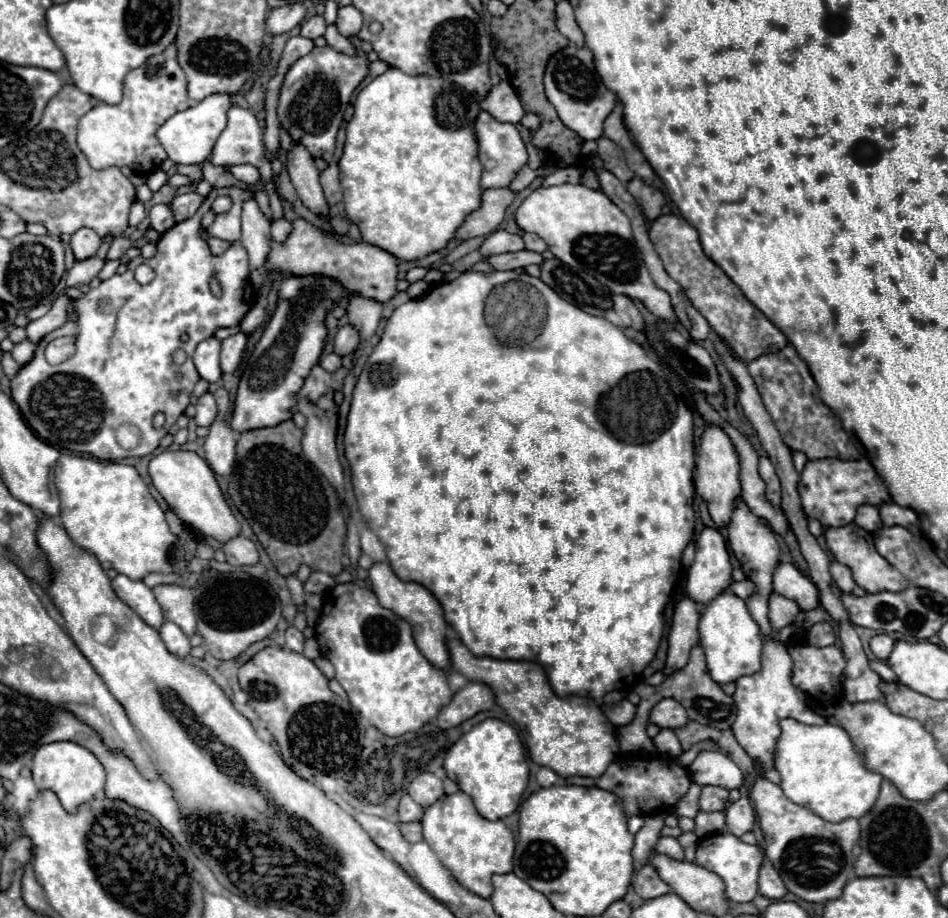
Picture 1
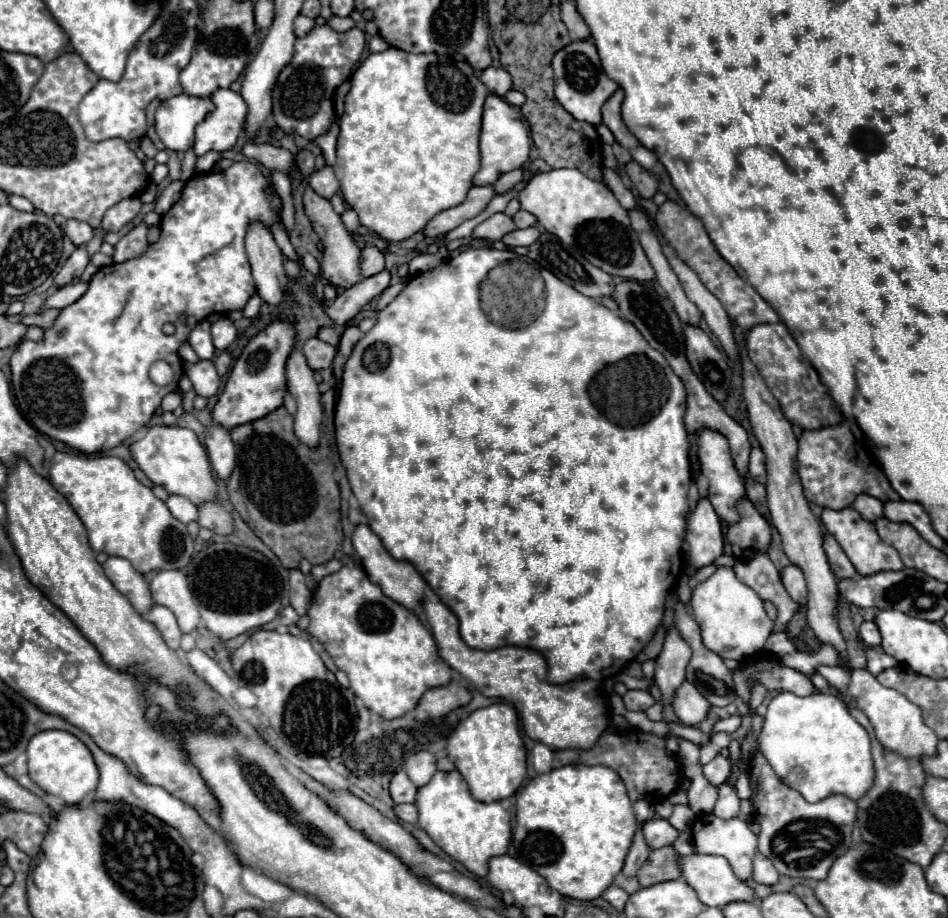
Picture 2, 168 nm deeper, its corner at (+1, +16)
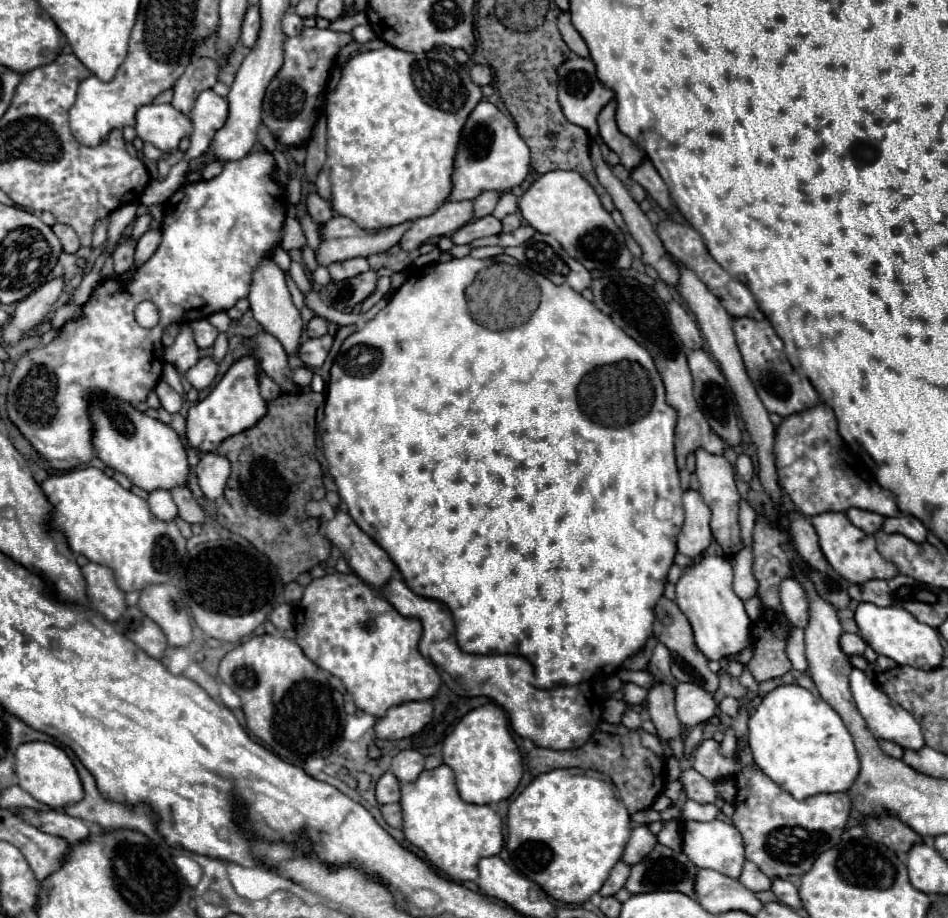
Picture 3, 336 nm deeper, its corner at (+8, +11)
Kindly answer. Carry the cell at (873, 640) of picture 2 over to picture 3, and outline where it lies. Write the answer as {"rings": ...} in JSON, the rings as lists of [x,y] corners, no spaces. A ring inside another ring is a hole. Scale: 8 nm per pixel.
{"rings":[[[843,633],[841,639],[839,639],[839,645],[843,649],[845,655],[853,657],[853,655],[863,655],[865,651],[865,641],[859,637],[859,635],[851,635],[851,633]]]}

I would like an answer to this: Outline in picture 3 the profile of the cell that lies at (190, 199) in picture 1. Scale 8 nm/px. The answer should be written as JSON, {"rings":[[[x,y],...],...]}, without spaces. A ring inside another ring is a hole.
{"rings":[[[149,213],[137,217],[137,219],[135,219],[135,225],[133,225],[133,231],[131,231],[131,239],[137,241],[149,227],[151,227],[151,215],[149,215]]]}

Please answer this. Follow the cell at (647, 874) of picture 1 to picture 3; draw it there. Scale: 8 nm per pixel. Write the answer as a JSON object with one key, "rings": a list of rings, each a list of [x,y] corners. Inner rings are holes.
{"rings":[[[657,845],[649,857],[631,867],[625,889],[629,893],[679,891],[695,897],[697,871],[699,867],[693,865],[685,853],[675,853],[665,845]]]}

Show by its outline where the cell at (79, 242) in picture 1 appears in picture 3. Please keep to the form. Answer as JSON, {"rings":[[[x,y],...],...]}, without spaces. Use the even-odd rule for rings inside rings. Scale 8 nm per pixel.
{"rings":[[[55,223],[55,225],[53,225],[53,231],[55,231],[55,235],[59,237],[65,253],[77,253],[77,249],[79,249],[79,237],[77,237],[77,233],[75,233],[69,225]]]}

